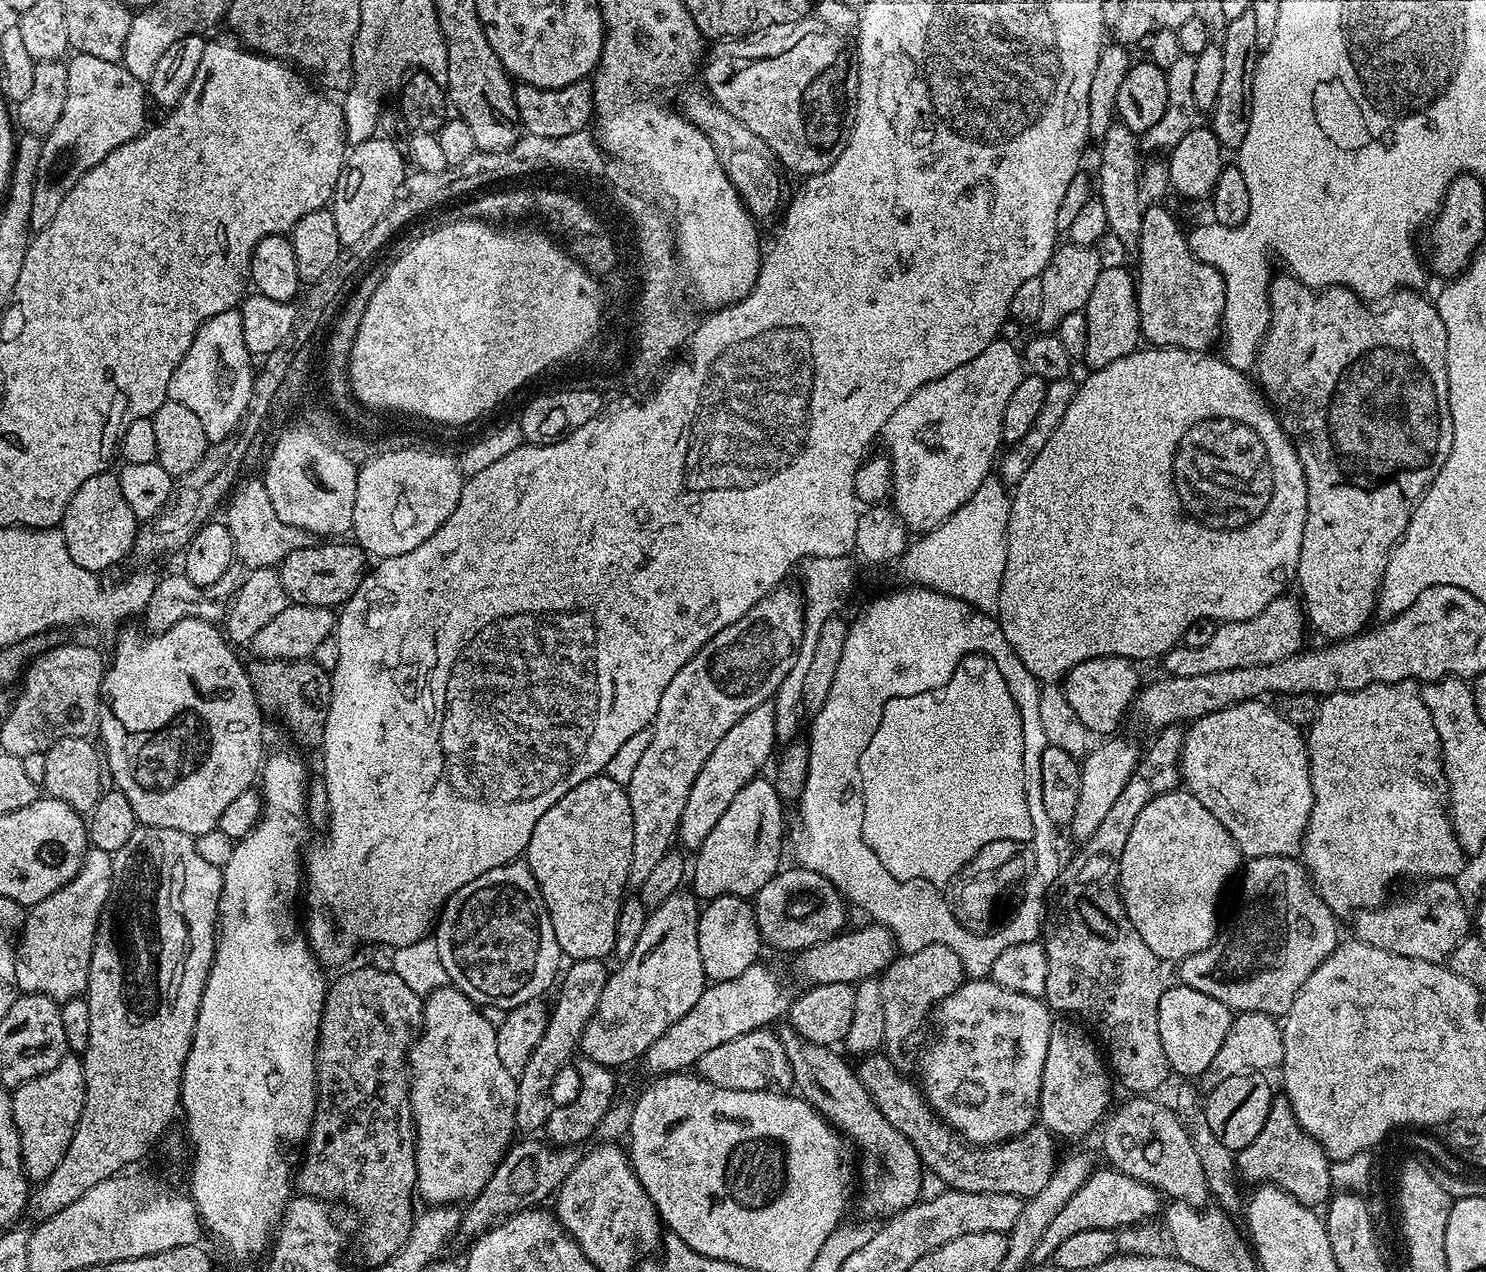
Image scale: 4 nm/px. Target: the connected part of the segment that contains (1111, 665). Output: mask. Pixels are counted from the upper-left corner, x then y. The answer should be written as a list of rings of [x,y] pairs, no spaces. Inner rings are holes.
[[[1103,656],[1082,662],[1068,671],[1062,687],[1066,702],[1078,722],[1097,734],[1115,733],[1124,715],[1133,707],[1142,684],[1142,680],[1136,677],[1136,668],[1137,665],[1124,656]]]

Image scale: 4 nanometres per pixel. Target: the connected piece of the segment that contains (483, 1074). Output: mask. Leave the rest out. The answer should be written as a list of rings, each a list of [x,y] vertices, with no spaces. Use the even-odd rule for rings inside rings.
[[[445,986],[436,988],[428,993],[424,1000],[424,1026],[420,1029],[420,1035],[417,1036],[415,1044],[408,1051],[408,1067],[410,1069],[410,1102],[412,1103],[412,1113],[416,1123],[416,1192],[424,1195],[429,1205],[459,1205],[459,1200],[467,1201],[469,1198],[476,1196],[486,1186],[486,1182],[494,1174],[496,1167],[499,1166],[500,1160],[503,1159],[504,1153],[508,1151],[517,1135],[516,1126],[516,1107],[518,1106],[518,1090],[516,1089],[517,1077],[502,1066],[501,1059],[498,1058],[498,1038],[496,1037],[497,1025],[491,1024],[483,1016],[481,1009],[473,1004],[472,999],[466,994],[462,994],[456,988]]]

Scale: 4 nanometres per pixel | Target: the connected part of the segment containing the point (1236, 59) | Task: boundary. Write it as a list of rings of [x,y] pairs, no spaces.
[[[1249,10],[1241,14],[1238,18],[1229,20],[1220,48],[1222,54],[1225,56],[1223,59],[1223,75],[1222,82],[1219,83],[1217,100],[1214,102],[1210,117],[1210,127],[1213,134],[1218,138],[1221,149],[1239,150],[1242,146],[1242,138],[1246,138],[1246,130],[1250,130],[1250,118],[1248,117],[1248,110],[1252,106],[1252,71],[1256,68],[1258,53],[1256,51],[1256,43],[1254,42],[1255,27],[1254,27],[1254,14]]]

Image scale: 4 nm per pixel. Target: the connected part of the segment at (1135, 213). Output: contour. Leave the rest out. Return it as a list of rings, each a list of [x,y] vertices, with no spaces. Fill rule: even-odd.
[[[1113,122],[1106,130],[1104,139],[1099,141],[1098,148],[1100,148],[1100,192],[1098,192],[1098,199],[1106,210],[1108,231],[1122,242],[1125,253],[1139,253],[1142,214],[1146,207],[1141,195],[1141,137],[1134,130],[1130,130],[1130,126]]]

